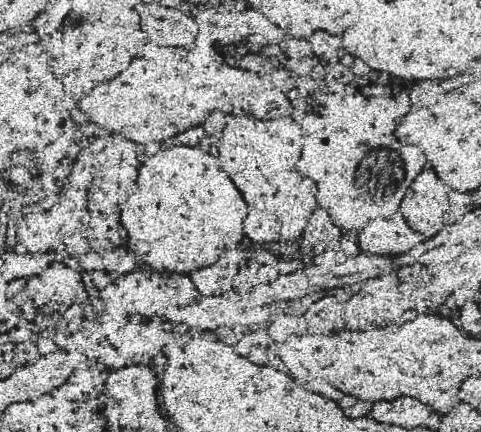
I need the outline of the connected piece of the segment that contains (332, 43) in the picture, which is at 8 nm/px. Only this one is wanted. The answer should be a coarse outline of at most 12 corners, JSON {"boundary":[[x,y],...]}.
{"boundary":[[327,31],[309,35],[309,45],[319,61],[333,61],[341,37]]}

